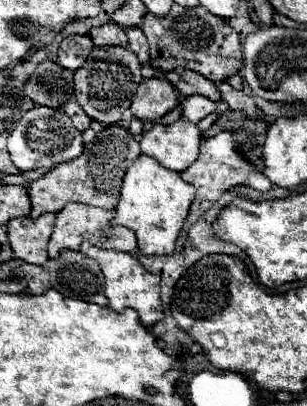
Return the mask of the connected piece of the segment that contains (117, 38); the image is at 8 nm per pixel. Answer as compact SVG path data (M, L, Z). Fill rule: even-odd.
M104 23L102 27L96 27L90 33L90 37L96 47L112 47L112 45L128 47L128 37L126 37L124 29L118 27L116 23Z

